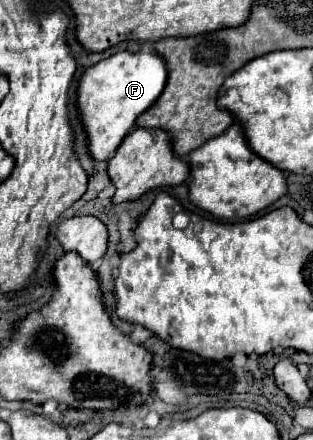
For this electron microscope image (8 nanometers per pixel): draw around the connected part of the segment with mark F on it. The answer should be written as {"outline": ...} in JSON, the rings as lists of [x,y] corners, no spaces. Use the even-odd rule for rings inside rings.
{"outline":[[[120,51],[98,61],[84,71],[78,85],[80,117],[88,133],[90,153],[94,159],[110,159],[124,137],[134,129],[136,119],[160,97],[166,85],[166,61],[158,51]]]}

